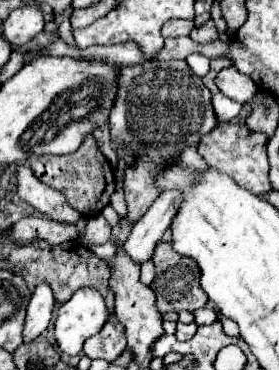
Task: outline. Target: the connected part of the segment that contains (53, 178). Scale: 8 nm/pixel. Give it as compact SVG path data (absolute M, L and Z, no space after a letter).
M88 134L82 140L82 148L74 154L66 154L66 156L38 156L38 158L30 158L28 160L32 172L46 184L54 186L56 190L60 190L66 196L66 202L76 208L82 216L96 216L102 212L104 206L108 206L110 196L114 192L116 180L114 180L114 172L110 168L110 164L106 162L104 154L100 152L100 148L96 146L96 140L92 134Z

